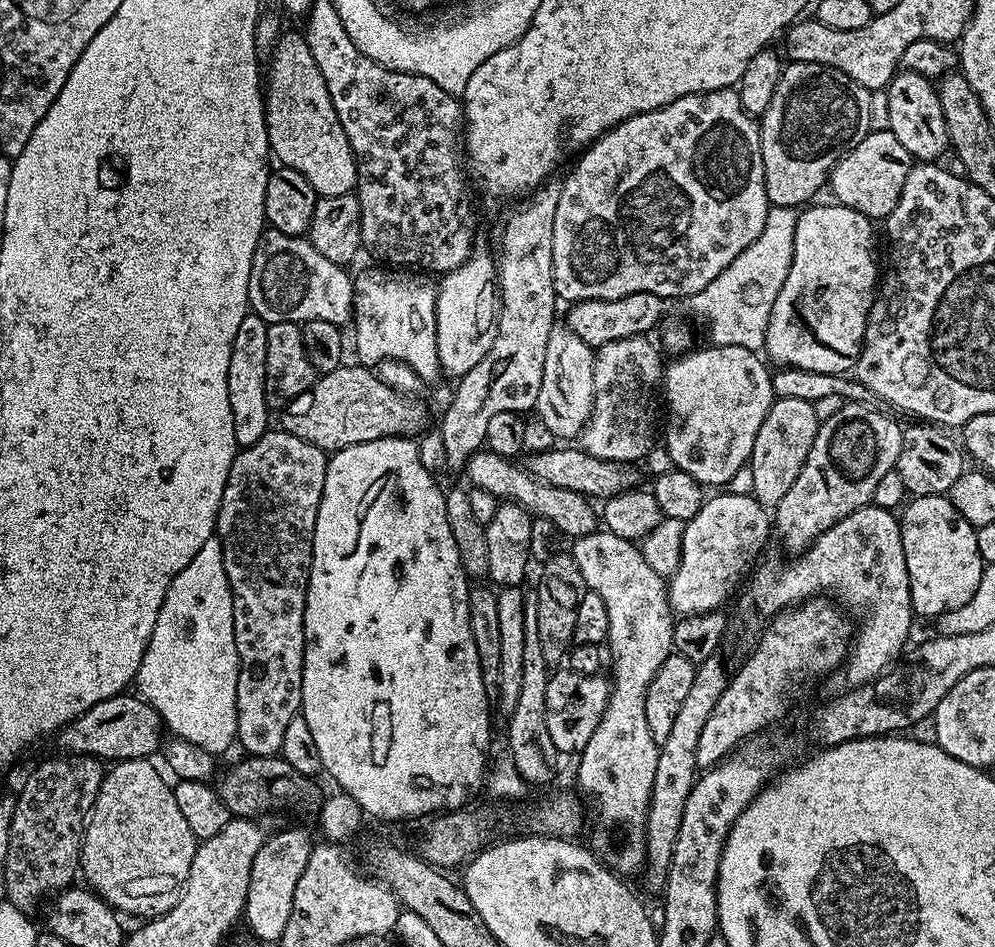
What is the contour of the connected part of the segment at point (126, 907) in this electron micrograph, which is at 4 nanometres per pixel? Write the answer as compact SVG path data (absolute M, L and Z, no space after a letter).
M151 759L122 760L107 769L80 846L79 871L88 879L87 887L117 913L144 916L140 918L165 916L179 902L198 843L190 826L186 826L186 818L182 818L182 810L178 810L178 802L174 802L173 785L164 781L165 773L152 763Z

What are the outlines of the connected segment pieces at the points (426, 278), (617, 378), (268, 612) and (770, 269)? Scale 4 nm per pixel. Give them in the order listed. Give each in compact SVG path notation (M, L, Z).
M373 264L355 273L352 327L357 363L377 367L387 359L410 366L425 385L442 376L437 348L437 294L435 279L420 270Z
M647 335L631 336L630 338L618 338L614 342L606 342L599 345L594 352L594 406L592 407L592 417L588 419L588 424L585 426L583 432L578 437L578 444L583 451L589 452L594 458L602 458L603 460L613 460L619 464L627 464L629 462L637 462L652 448L652 443L657 443L658 440L658 424L656 428L656 400L658 404L658 393L662 388L662 381L664 378L664 370L666 367L665 361L660 361L662 352L659 347L656 348L648 341Z
M269 430L269 431L267 431L267 432L265 432L265 434L264 434L264 436L263 436L263 437L262 437L262 438L258 438L258 442L254 442L254 443L253 443L253 444L251 444L251 446L249 446L249 448L240 448L240 449L239 449L239 451L237 451L237 453L236 453L236 456L235 456L235 457L234 457L234 458L233 458L233 459L232 459L232 465L231 465L231 466L230 466L230 474L229 474L229 475L228 475L228 477L227 477L227 478L226 478L226 486L225 486L225 487L224 487L224 489L223 489L223 490L222 490L222 502L221 502L221 503L220 503L220 509L219 509L219 510L218 510L218 518L217 518L217 519L216 519L216 531L215 531L215 535L216 535L216 536L217 536L217 537L218 537L218 539L219 539L219 541L220 541L220 545L221 545L221 546L222 546L222 558L223 558L223 559L224 559L224 565L225 565L225 566L226 566L226 578L227 578L227 579L228 579L228 581L229 581L229 582L230 582L230 590L231 590L231 591L232 591L232 605L233 605L233 606L234 606L234 642L235 642L235 643L236 643L236 645L237 645L237 646L238 646L238 662L239 662L239 663L240 663L240 673L239 673L239 674L238 674L238 698L237 698L237 699L236 699L236 713L237 713L237 714L238 714L238 722L237 722L237 723L236 723L236 739L237 739L237 741L238 741L238 744L239 744L239 747L241 747L241 746L242 746L242 747L244 747L244 748L245 748L245 749L244 749L244 750L243 750L243 751L244 751L244 752L245 752L245 753L247 753L247 755L249 755L249 756L274 756L274 755L277 755L277 753L279 753L279 750L280 750L280 747L281 747L281 746L282 746L282 738L283 738L283 736L285 736L285 735L286 735L286 726L290 726L290 718L294 718L294 717L295 717L295 716L299 716L299 715L301 715L301 711L300 711L300 703L301 703L301 702L302 702L302 670L303 670L303 669L304 669L304 611L305 611L305 610L306 610L306 590L307 590L307 589L308 589L308 579L309 579L309 578L310 578L310 566L311 566L311 565L312 565L312 547L313 547L313 546L314 546L314 526L315 526L315 525L316 525L316 519L317 519L317 518L318 518L318 506L319 506L319 505L320 505L320 503L321 503L321 502L322 502L322 490L323 490L323 489L324 489L324 487L325 487L325 486L326 486L326 466L327 466L327 465L328 465L328 457L329 457L329 453L326 453L326 452L324 452L324 451L322 451L322 449L321 449L321 448L319 448L319 447L318 447L318 446L314 446L314 445L313 445L313 444L311 444L311 443L310 443L310 442L306 442L306 441L305 441L305 440L303 440L303 439L302 439L302 438L294 438L294 434L290 434L290 433L289 433L289 432L286 432L286 431L283 431L283 430Z
M769 207L762 234L758 234L758 238L754 238L754 242L750 242L750 246L746 246L746 250L742 250L710 286L687 297L689 310L709 328L712 344L742 346L755 353L763 349L774 298L778 298L778 290L782 290L782 282L786 282L790 270L797 215L795 208Z

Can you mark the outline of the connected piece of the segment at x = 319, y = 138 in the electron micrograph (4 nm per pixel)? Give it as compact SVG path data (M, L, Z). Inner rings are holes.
M299 31L281 35L271 60L266 64L266 91L264 92L264 117L268 127L268 147L271 155L276 156L281 165L298 170L306 182L316 191L317 197L337 196L352 192L356 186L356 155L348 141L346 130L342 130L342 122L338 122L338 114L334 110L334 102L330 102L330 90L326 90L326 82L322 78L322 70L318 70L318 62L314 62L314 54L310 54L310 46Z

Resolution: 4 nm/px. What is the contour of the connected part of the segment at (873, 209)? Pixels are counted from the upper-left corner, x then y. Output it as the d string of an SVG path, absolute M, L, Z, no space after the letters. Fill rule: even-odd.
M887 130L869 131L858 146L854 146L832 167L830 189L835 203L850 210L858 210L873 222L883 221L898 206L902 198L902 186L906 186L906 174L910 174L914 163L912 156Z

